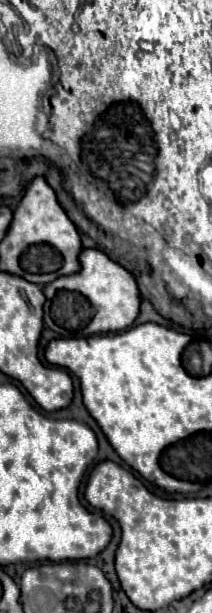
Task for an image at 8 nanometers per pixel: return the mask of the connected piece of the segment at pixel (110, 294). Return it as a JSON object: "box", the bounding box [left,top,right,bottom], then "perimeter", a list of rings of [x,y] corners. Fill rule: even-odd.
{"box":[44,250,140,338],"perimeter":[[[82,250],[80,256],[82,270],[70,276],[60,276],[48,286],[44,286],[44,326],[52,332],[56,332],[62,338],[78,338],[78,336],[92,336],[102,332],[120,332],[126,330],[140,310],[140,292],[130,272],[126,272],[120,264],[112,262],[104,252],[100,250]]]}

